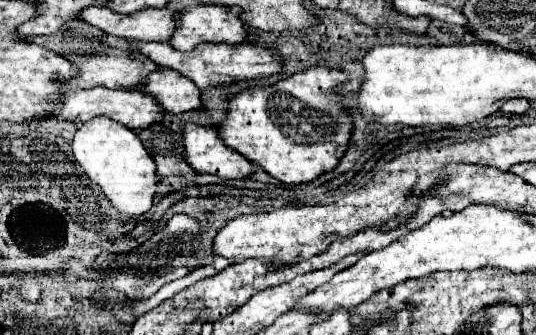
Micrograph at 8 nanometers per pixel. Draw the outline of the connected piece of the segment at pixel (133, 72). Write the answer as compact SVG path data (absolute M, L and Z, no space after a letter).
M70 20L68 24L64 24L64 28L60 28L52 36L44 36L44 38L36 36L36 38L26 38L26 40L32 40L40 46L46 46L46 48L58 52L60 56L64 56L66 60L70 60L72 64L76 64L80 68L78 78L66 82L70 90L94 88L94 86L124 88L124 90L140 88L142 84L146 84L146 78L152 74L152 70L158 70L158 66L152 64L152 60L148 60L144 54L140 54L140 50L134 48L132 42L106 34L84 20Z

